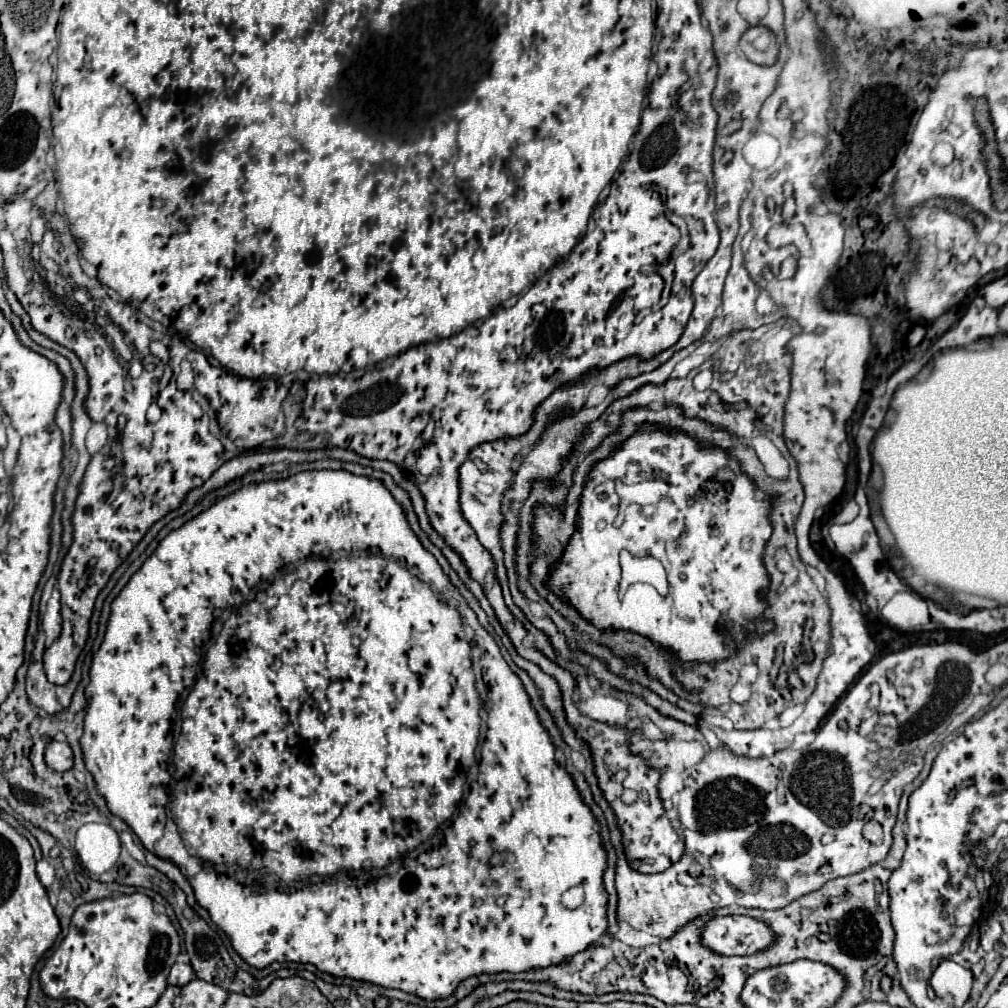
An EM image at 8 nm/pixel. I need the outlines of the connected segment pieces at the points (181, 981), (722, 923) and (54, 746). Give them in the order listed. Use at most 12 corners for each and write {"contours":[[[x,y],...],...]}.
{"contours":[[[173,964],[167,982],[185,986],[195,978],[189,964]],[[715,916],[701,944],[721,956],[749,956],[773,942],[749,916]],[[51,740],[45,762],[55,772],[71,770],[67,742]]]}

